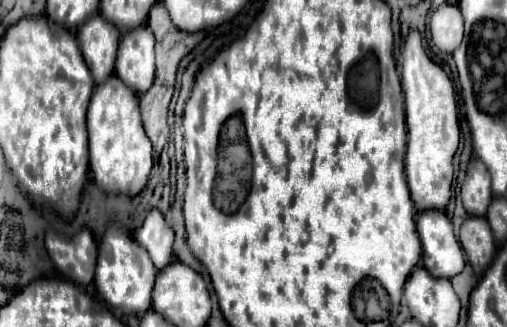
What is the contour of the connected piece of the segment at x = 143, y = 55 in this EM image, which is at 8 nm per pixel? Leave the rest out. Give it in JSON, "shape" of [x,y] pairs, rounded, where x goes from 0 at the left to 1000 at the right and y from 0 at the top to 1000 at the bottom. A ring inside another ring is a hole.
{"shape":[[[292,80],[249,98],[235,128],[229,232],[268,281],[288,281],[304,251],[304,104]]]}

